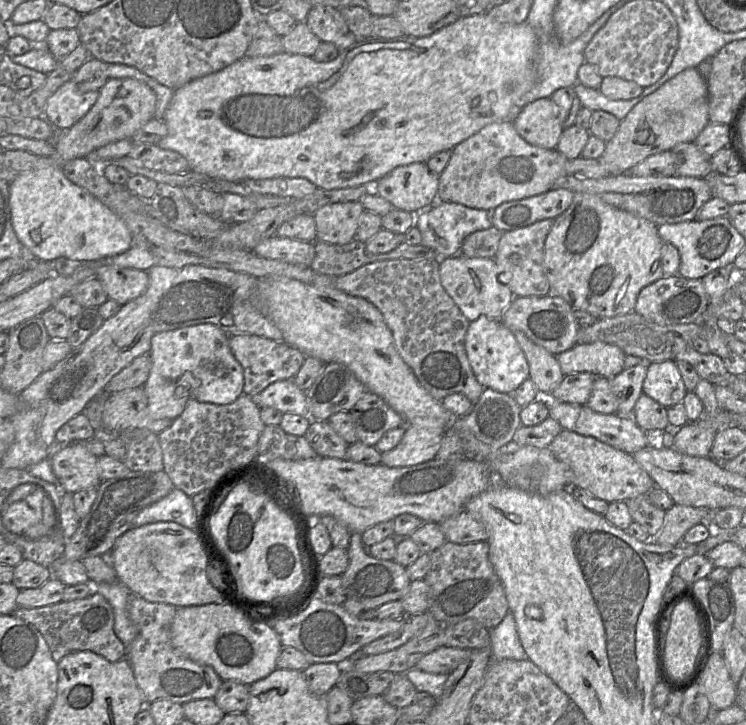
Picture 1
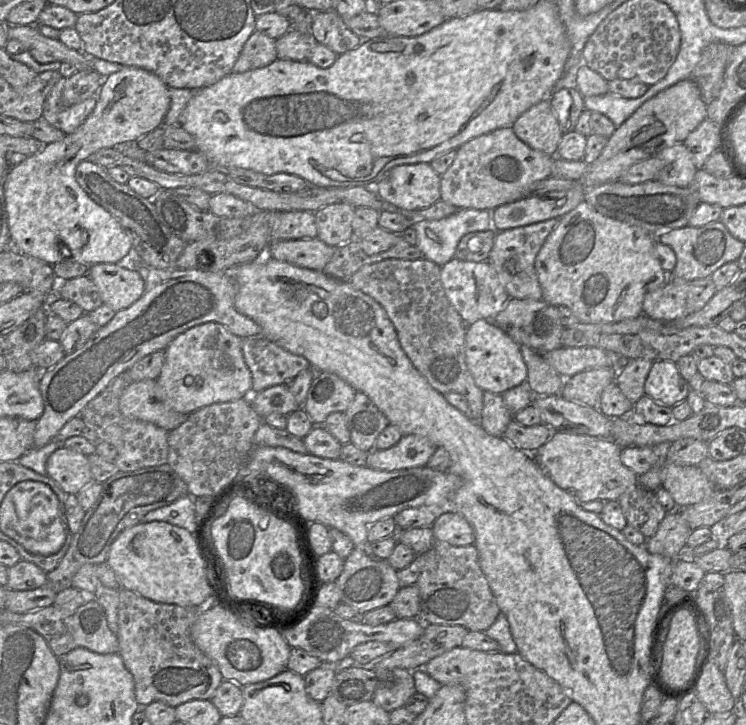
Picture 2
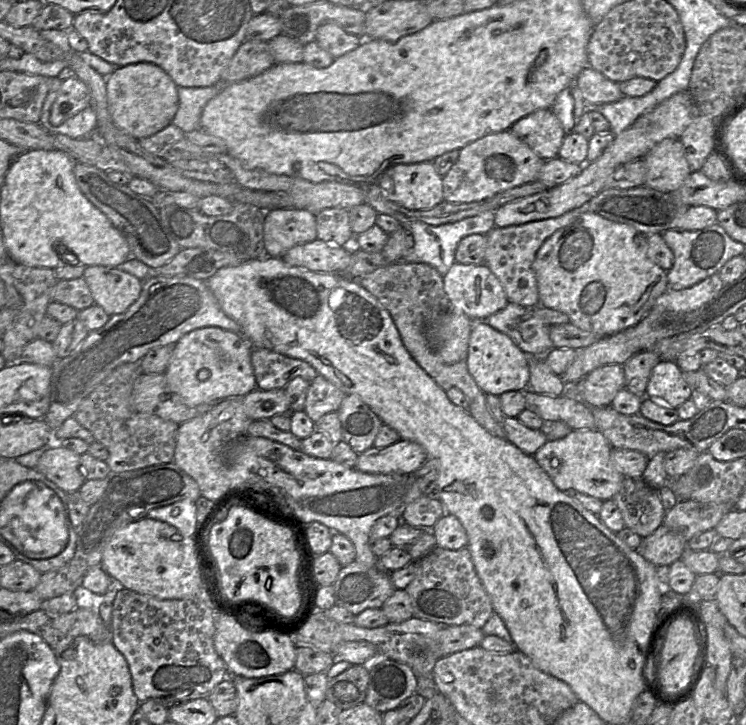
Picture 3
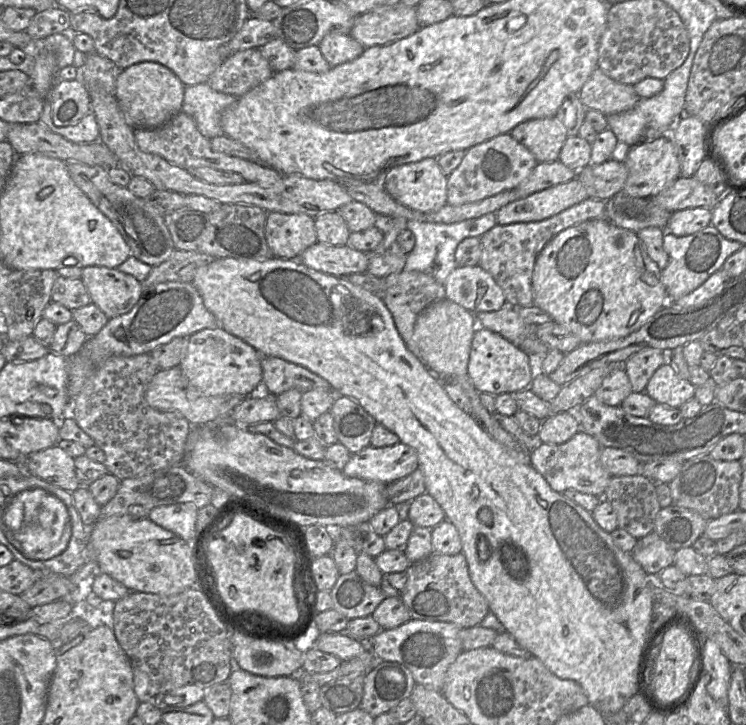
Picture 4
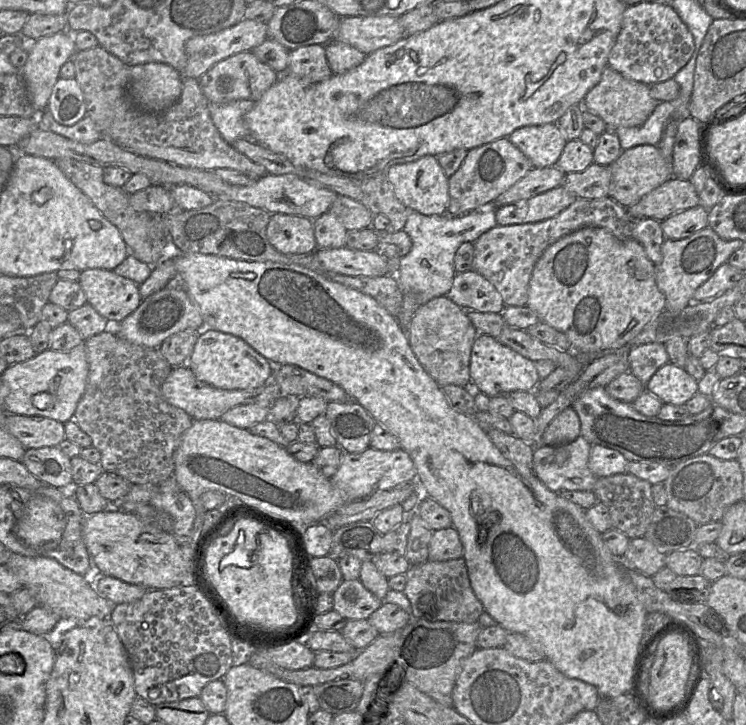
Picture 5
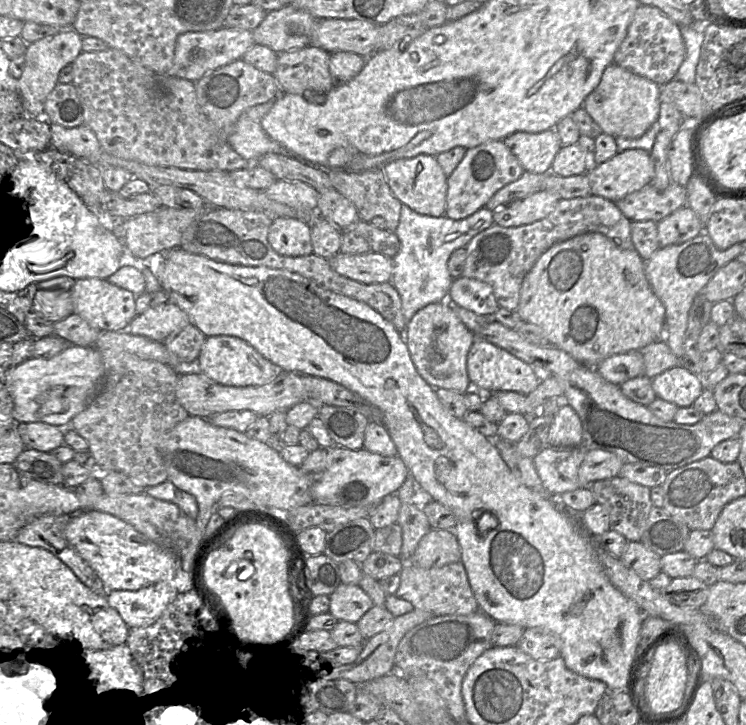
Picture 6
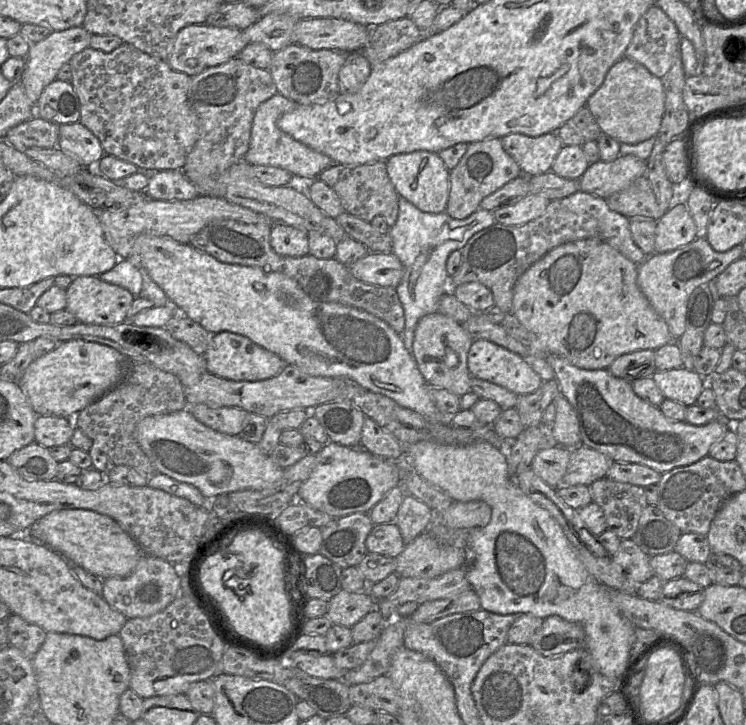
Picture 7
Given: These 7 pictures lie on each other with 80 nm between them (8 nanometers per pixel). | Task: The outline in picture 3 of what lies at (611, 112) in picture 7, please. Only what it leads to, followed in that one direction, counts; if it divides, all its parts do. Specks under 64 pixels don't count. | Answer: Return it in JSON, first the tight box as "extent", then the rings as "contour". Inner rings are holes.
{"extent":[574,66,625,107],"contour":[[[586,66],[575,79],[574,84],[589,107],[620,100],[625,95],[617,82],[604,76],[592,67]]]}

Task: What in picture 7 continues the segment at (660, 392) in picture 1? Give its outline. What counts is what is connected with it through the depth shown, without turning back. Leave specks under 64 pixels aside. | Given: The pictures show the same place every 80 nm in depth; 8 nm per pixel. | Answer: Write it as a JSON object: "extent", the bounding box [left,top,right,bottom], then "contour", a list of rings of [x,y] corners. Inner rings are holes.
{"extent":[652,366,707,406],"contour":[[[683,366],[678,369],[655,371],[652,376],[666,399],[685,406],[695,405],[707,381],[694,370]]]}

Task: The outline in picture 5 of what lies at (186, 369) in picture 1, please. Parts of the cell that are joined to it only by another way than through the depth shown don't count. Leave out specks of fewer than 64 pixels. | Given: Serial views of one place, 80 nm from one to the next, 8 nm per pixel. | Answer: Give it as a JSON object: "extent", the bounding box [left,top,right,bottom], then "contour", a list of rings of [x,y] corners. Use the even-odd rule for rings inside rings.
{"extent":[186,328,275,390],"contour":[[[209,328],[201,330],[186,365],[199,381],[224,390],[245,390],[262,386],[271,380],[275,366],[243,339]]]}

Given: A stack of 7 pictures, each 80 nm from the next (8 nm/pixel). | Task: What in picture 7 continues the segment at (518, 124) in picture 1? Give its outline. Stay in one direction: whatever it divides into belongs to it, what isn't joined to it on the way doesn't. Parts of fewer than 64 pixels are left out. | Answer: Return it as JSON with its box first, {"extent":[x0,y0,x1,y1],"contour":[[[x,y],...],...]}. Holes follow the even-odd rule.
{"extent":[501,133,563,177],"contour":[[[513,133],[501,138],[505,151],[516,161],[522,175],[531,177],[551,170],[563,143],[557,133],[537,137]]]}

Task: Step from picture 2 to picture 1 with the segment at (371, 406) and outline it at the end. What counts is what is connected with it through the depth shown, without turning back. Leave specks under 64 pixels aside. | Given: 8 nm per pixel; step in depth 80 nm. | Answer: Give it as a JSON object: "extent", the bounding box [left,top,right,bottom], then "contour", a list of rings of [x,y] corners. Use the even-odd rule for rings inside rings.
{"extent":[349,391,405,446],"contour":[[[366,391],[349,412],[358,441],[370,446],[375,446],[388,430],[405,425],[398,412],[370,391]]]}

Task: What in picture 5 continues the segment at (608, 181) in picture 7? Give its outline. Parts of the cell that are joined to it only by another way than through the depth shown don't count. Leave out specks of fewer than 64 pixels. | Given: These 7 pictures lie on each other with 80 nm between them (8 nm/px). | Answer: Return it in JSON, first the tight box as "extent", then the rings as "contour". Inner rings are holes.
{"extent":[609,144,672,207],"contour":[[[641,144],[625,149],[610,165],[609,197],[623,207],[636,204],[644,195],[662,185],[672,176],[672,163],[667,161],[655,145]]]}

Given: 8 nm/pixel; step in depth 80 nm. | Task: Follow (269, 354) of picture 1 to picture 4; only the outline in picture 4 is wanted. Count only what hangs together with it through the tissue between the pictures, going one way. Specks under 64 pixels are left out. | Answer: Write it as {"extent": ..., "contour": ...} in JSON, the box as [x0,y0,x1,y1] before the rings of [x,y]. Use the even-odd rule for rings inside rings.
{"extent":[262,356,334,395],"contour":[[[262,356],[262,387],[272,395],[289,389],[302,393],[313,389],[334,391],[330,383],[304,366],[279,357]]]}

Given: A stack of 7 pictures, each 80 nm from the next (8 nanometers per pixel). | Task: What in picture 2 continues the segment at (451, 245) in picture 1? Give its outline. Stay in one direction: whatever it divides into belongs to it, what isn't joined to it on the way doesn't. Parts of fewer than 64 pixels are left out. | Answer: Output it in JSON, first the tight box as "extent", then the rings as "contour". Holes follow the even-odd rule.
{"extent":[411,209,493,266],"contour":[[[458,209],[439,220],[414,220],[411,227],[416,231],[416,247],[422,251],[425,259],[443,266],[455,258],[457,246],[463,236],[493,229],[492,211]]]}

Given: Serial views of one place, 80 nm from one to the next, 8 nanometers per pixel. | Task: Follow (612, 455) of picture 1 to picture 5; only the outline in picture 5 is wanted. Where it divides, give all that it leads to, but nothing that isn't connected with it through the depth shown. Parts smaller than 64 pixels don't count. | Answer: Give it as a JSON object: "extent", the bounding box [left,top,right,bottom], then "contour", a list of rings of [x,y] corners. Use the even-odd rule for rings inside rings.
{"extent":[533,435,598,492],"contour":[[[582,435],[561,445],[536,444],[533,449],[533,472],[541,482],[554,492],[567,490],[593,491],[598,477],[589,468],[592,444]]]}

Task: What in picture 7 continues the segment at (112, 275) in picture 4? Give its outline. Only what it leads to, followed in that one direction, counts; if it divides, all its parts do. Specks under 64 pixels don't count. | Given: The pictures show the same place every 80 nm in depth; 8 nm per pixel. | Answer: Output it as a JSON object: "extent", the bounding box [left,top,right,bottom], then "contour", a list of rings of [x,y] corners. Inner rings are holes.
{"extent":[66,276,134,325],"contour":[[[98,276],[75,277],[66,289],[66,310],[73,314],[79,323],[87,325],[117,325],[127,319],[127,311],[134,295],[125,288],[101,280]]]}

